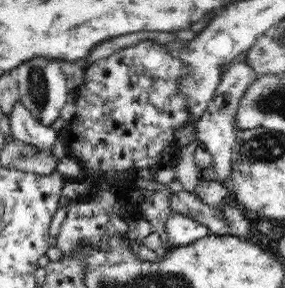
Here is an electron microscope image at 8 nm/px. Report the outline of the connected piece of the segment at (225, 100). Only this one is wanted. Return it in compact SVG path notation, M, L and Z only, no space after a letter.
M246 53L238 55L232 62L231 67L221 76L217 90L213 94L213 99L209 100L205 111L194 121L196 139L199 145L204 147L212 157L212 168L215 170L217 181L223 185L228 185L233 175L233 149L236 144L236 135L239 131L236 126L236 113L241 103L241 98L249 87L254 85L259 77L249 65L245 63Z

